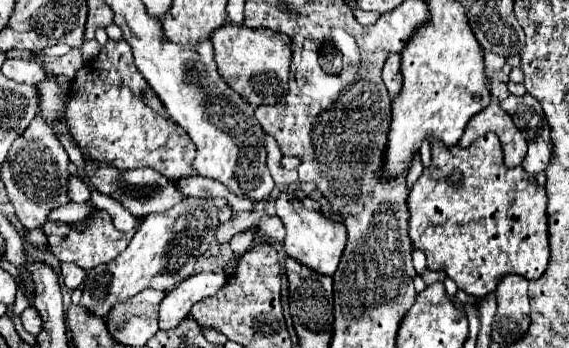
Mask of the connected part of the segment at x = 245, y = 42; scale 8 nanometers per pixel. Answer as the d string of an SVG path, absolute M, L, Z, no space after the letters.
M224 24L212 34L214 56L220 76L250 104L274 104L288 92L290 70L290 36L270 28L246 28L238 24Z

